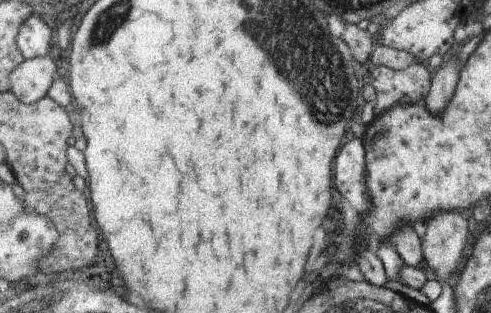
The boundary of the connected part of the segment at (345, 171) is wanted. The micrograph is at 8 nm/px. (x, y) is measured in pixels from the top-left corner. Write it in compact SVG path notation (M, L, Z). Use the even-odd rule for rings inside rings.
M349 137L348 142L344 144L343 148L338 152L338 162L334 164L336 174L336 186L338 190L352 202L352 206L356 210L368 208L370 204L366 202L366 194L364 192L364 172L366 172L366 156L363 140Z

